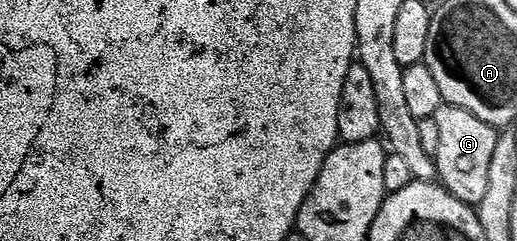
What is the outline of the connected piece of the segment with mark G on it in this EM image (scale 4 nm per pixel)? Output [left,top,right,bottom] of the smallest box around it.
[433,105,500,208]

